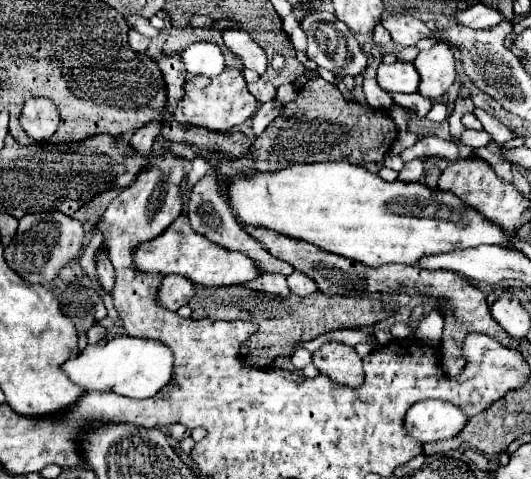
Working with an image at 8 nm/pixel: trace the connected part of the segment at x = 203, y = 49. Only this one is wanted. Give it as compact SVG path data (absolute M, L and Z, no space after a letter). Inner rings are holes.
M194 42L184 50L184 66L188 74L202 74L202 76L218 76L224 68L224 54L212 42Z

